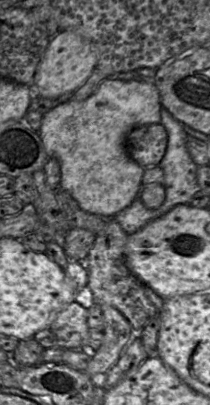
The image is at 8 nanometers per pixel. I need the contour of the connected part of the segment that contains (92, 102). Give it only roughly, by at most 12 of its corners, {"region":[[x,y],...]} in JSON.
{"region":[[107,78],[43,114],[59,187],[114,218],[145,170],[126,138],[160,123],[154,82]]}

